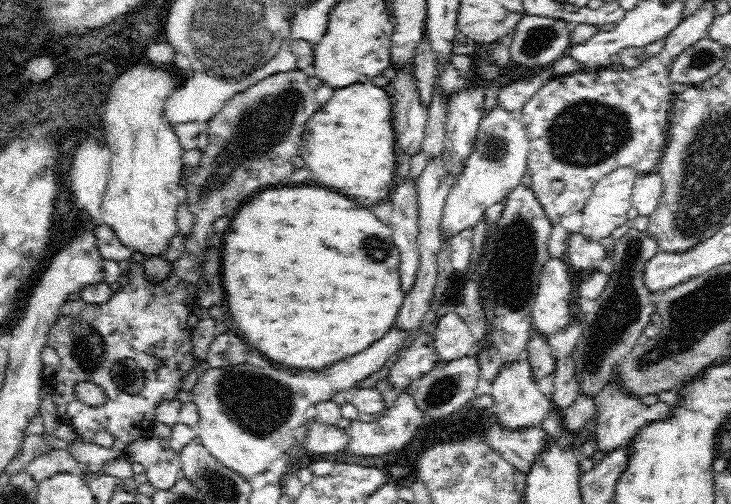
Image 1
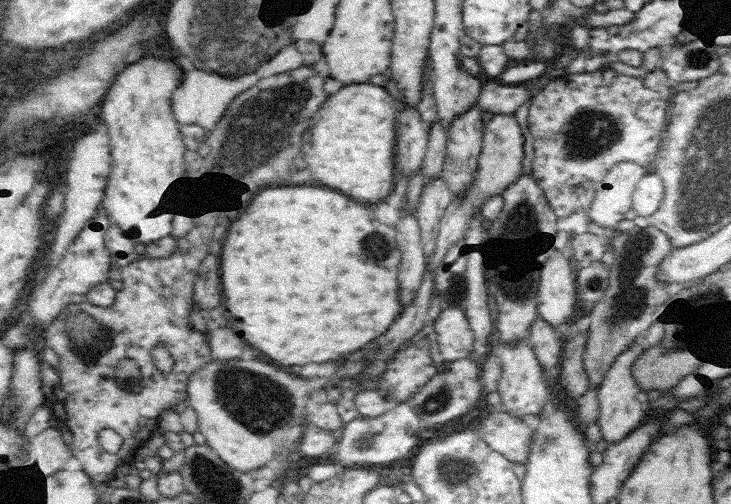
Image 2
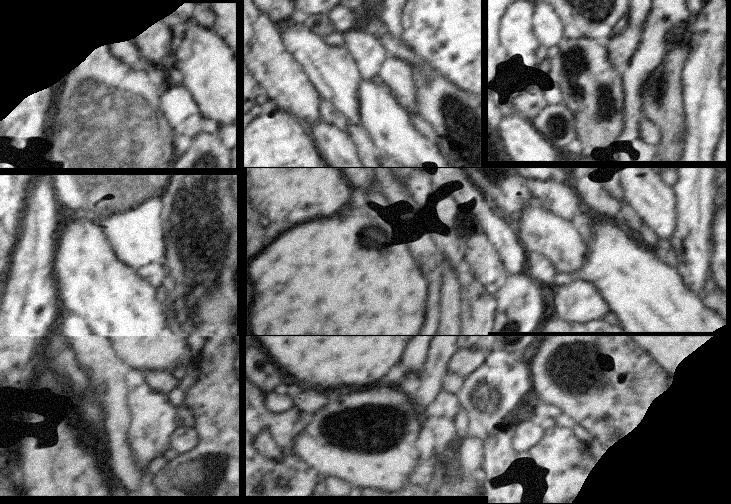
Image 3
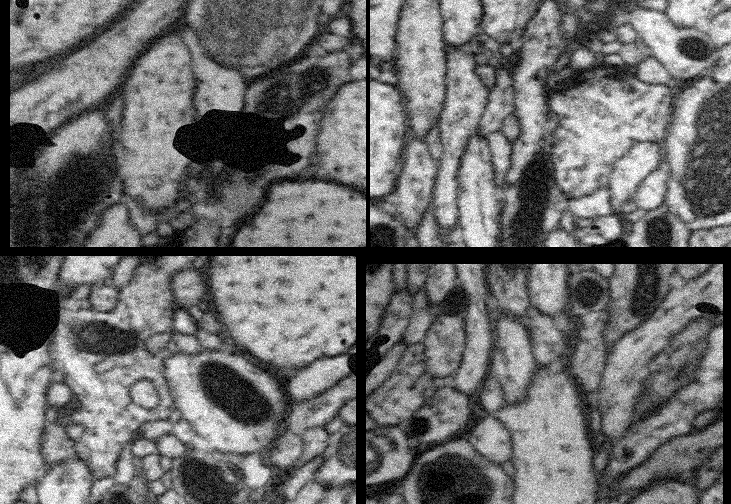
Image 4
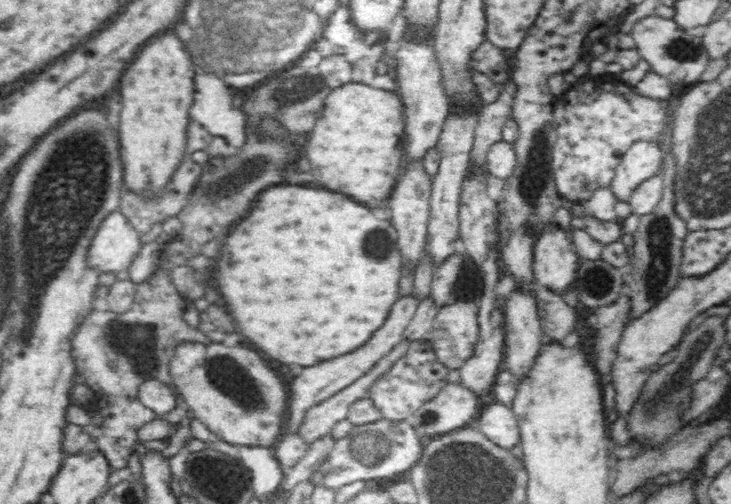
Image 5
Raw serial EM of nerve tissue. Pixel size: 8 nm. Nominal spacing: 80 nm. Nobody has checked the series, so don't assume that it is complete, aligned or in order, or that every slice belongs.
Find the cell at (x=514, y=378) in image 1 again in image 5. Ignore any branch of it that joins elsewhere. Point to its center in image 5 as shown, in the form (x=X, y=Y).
(x=523, y=335)

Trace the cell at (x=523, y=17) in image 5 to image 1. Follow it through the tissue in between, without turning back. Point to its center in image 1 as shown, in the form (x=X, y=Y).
(x=489, y=9)

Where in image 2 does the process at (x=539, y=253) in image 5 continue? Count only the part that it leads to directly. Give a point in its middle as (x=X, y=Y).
(x=557, y=293)

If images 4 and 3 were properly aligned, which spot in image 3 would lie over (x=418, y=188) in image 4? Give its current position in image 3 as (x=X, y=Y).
(x=370, y=175)

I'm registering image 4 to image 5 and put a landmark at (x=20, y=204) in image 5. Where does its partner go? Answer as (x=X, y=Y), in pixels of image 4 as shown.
(x=29, y=198)

